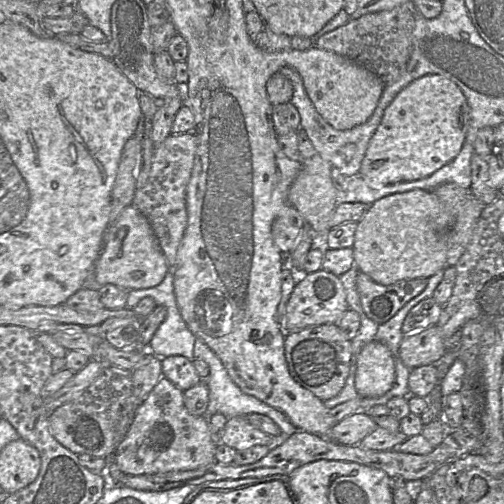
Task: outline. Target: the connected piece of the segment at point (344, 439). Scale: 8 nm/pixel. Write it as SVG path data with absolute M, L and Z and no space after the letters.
M366 413L351 414L329 431L326 439L344 446L353 446L373 432L377 424Z

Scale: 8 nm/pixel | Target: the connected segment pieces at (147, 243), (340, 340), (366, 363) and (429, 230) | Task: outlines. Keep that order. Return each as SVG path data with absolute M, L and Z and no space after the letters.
M127 206L112 226L108 240L95 263L95 281L100 286L114 284L128 290L147 289L158 286L168 271L172 270L149 221L134 206Z
M336 324L310 326L285 333L284 354L293 380L321 401L331 399L341 391L353 362L351 341Z
M368 342L355 360L355 389L362 398L380 397L395 382L395 358L381 342Z
M412 189L390 194L368 206L358 221L352 245L354 265L381 285L429 278L447 265L445 233L450 216L433 191Z

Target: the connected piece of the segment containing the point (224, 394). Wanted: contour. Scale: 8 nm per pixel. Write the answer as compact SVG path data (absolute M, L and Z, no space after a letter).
M199 338L195 339L194 359L203 360L209 367L209 375L205 380L209 390L209 401L205 417L209 418L214 414L222 414L227 419L236 416L246 416L251 413L263 414L269 417L280 429L281 435L290 436L298 430L290 423L285 415L279 410L265 404L257 398L243 393L231 380L226 369L214 352Z

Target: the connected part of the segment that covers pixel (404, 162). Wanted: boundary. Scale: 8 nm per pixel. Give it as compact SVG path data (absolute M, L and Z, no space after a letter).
M438 74L424 75L402 89L384 110L359 175L371 187L426 178L452 161L463 145L470 108L457 84Z

